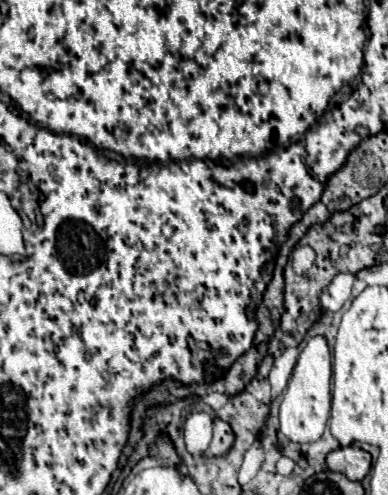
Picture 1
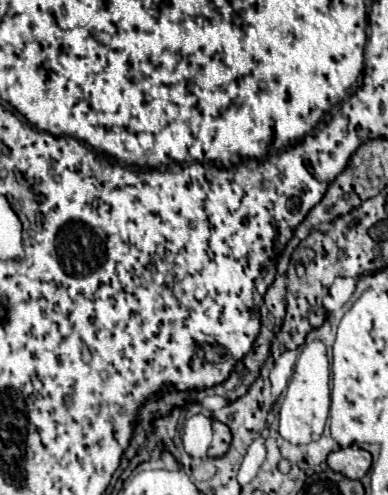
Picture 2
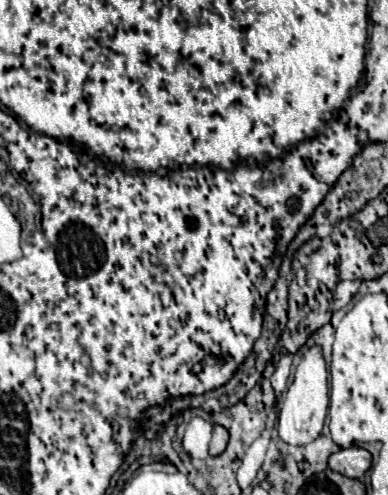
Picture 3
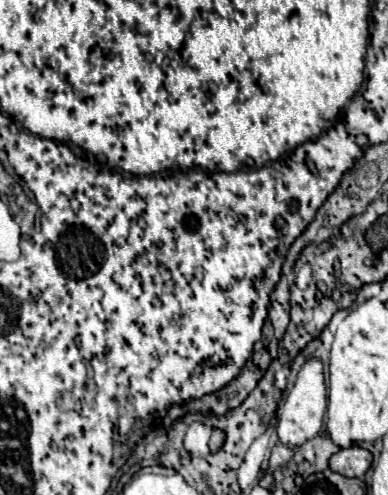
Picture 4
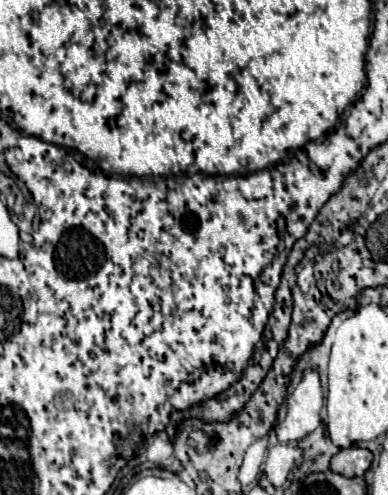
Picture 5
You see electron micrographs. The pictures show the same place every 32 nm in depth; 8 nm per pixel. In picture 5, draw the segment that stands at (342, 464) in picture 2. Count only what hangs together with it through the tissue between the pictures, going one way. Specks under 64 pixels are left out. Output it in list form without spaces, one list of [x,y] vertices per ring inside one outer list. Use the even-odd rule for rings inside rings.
[[[352,446],[352,448],[340,450],[336,456],[332,456],[330,470],[338,472],[346,478],[356,478],[356,476],[362,478],[364,472],[370,468],[370,464],[372,464],[372,452],[366,448]]]

